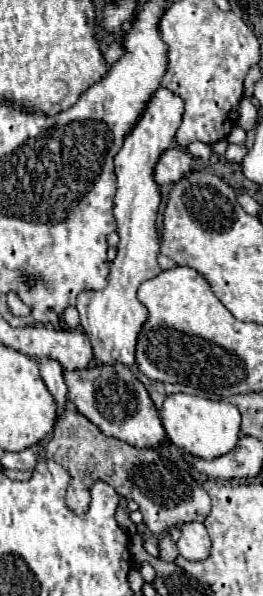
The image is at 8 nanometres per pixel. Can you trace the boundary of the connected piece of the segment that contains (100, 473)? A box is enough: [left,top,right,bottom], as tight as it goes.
[45,406,211,534]

